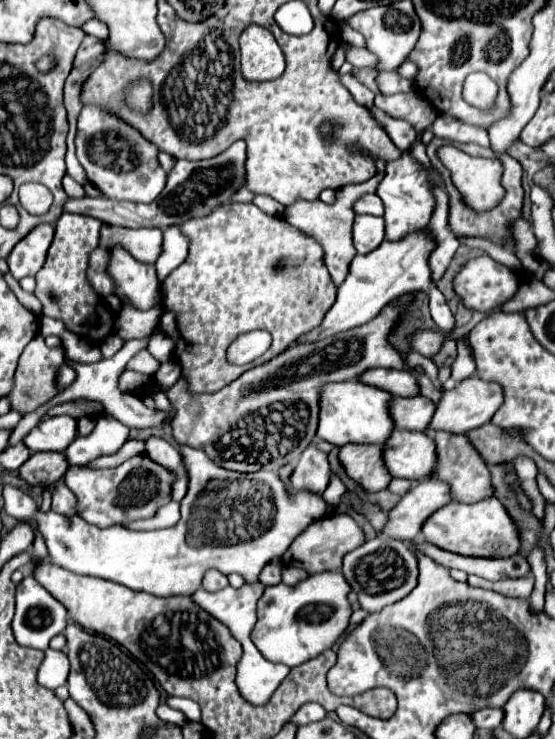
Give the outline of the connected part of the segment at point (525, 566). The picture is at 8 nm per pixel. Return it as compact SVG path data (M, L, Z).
M421 543L419 551L425 555L431 555L437 563L443 563L449 569L461 569L465 573L479 575L489 581L501 581L501 579L515 579L531 573L531 567L523 555L513 555L507 559L483 559L483 557L463 557L455 555L451 551L443 551L435 545Z

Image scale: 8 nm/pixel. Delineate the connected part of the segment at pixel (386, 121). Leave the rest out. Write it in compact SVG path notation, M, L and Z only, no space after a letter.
M375 105L369 109L373 113L373 117L379 121L381 127L385 127L385 133L391 137L391 141L401 149L401 151L407 151L411 147L411 143L415 141L415 127L403 119L395 119L395 117L389 117L385 115L381 109L377 109Z

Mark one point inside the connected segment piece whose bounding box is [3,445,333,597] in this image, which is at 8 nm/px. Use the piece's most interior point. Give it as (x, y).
(237, 522)

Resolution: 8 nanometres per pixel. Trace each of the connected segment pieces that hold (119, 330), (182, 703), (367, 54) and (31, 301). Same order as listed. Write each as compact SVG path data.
M127 303L115 319L115 333L125 341L141 339L147 337L157 327L159 319L161 319L159 307L153 307L149 311L139 311Z
M167 697L167 705L181 711L187 721L199 721L201 719L201 711L199 711L199 705L191 699L183 699L183 697Z
M351 47L349 51L347 51L347 61L355 67L355 69L375 69L375 65L377 65L377 59L375 59L375 55L371 53L371 51L367 51L367 49L357 49L357 47Z
M5 273L5 281L7 281L7 285L11 287L11 291L15 293L15 297L19 299L19 303L21 303L23 307L27 307L29 311L33 311L35 315L41 315L41 301L39 301L33 293L23 291L21 285L19 285L19 281L15 281L11 273Z

